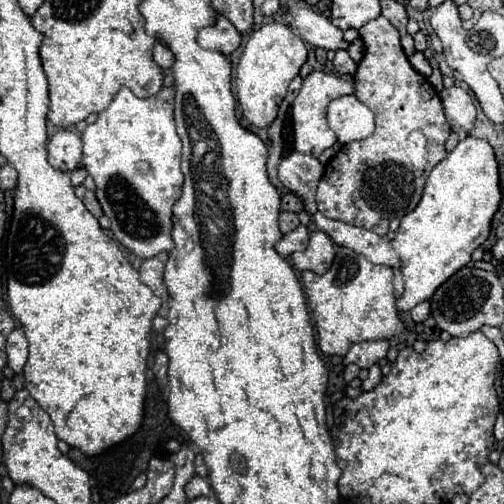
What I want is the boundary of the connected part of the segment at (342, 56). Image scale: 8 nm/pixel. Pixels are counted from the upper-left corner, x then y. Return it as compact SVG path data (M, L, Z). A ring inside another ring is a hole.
M336 50L334 70L336 70L338 74L356 74L356 64L352 62L352 58L348 56L346 50Z

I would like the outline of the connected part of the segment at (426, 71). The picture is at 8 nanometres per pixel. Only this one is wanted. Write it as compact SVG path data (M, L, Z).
M414 52L412 56L410 56L410 64L422 74L422 76L432 76L432 66L430 66L430 62L426 60L426 56L424 56L424 52Z

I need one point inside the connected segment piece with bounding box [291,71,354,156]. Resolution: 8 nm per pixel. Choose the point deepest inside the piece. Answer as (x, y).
(312, 135)

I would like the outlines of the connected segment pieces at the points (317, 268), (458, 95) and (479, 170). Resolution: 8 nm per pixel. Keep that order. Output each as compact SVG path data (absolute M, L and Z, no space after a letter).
M316 230L310 234L306 250L294 252L290 258L298 270L312 270L316 274L324 274L334 260L334 242L324 232Z
M454 84L452 88L444 88L438 96L442 100L444 114L446 114L450 128L456 134L466 136L476 120L476 106L470 94L460 84Z
M466 136L458 142L458 146L432 168L420 204L402 218L396 236L390 240L390 246L400 256L400 270L404 276L404 294L396 300L398 312L410 312L416 304L428 300L436 288L446 282L454 272L470 262L472 252L488 240L490 222L500 206L500 186L498 186L498 162L494 158L494 150L486 140Z

